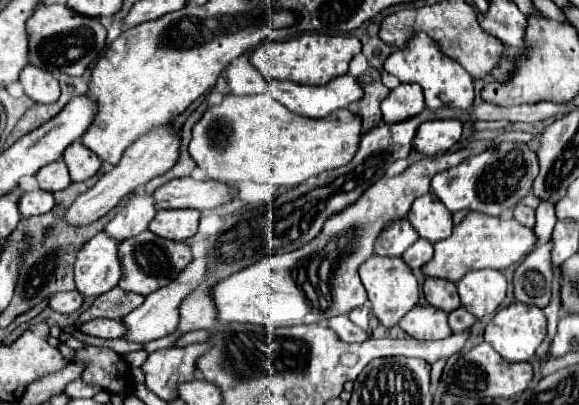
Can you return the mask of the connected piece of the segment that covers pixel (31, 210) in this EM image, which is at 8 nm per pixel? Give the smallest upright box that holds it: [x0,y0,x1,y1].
[18,189,54,217]

